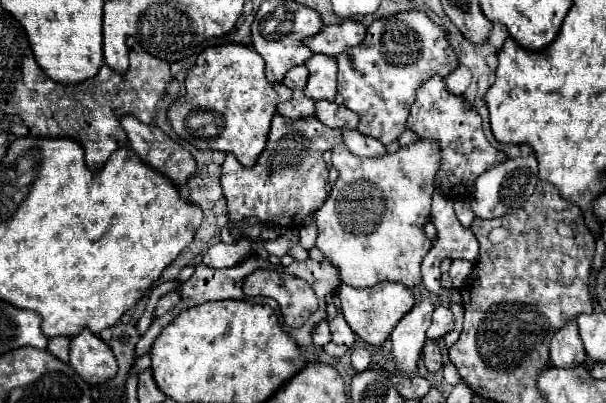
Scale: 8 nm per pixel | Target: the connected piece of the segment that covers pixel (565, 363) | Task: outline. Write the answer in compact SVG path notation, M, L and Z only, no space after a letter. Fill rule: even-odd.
M570 319L558 333L554 333L550 341L550 361L558 367L574 367L586 361L584 345L578 337L576 319Z

